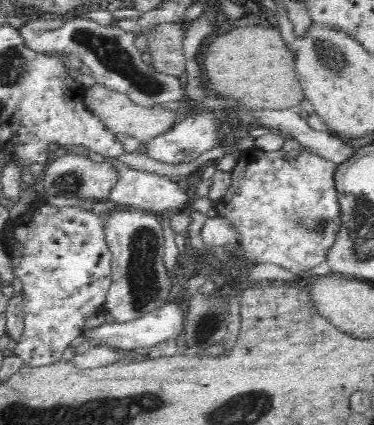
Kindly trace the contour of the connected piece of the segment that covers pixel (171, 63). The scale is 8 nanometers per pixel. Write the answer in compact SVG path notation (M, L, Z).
M162 22L155 23L148 30L148 53L152 56L152 64L163 71L165 74L179 75L185 72L184 48L182 45L184 37L184 29L182 23L178 22Z

